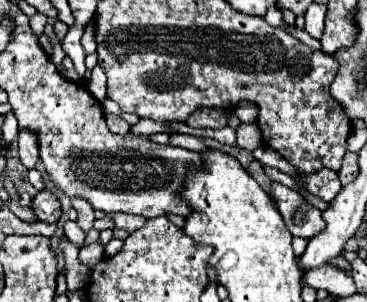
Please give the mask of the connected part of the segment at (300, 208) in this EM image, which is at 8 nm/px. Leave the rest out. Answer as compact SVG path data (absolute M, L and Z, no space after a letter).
M273 183L273 199L277 203L277 209L287 229L295 237L311 239L315 237L315 233L323 231L325 221L321 217L321 211L311 203L307 203L303 195L299 195L297 191L291 191L279 183Z

